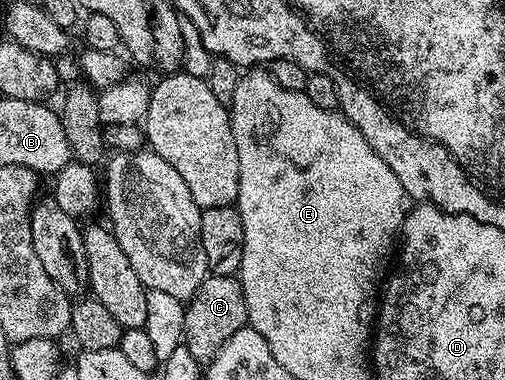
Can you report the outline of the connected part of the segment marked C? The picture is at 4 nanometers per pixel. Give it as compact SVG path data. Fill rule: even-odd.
M208 275L186 305L184 341L188 351L192 351L198 361L209 363L214 360L220 347L228 343L228 339L236 335L236 331L247 328L247 325L241 280L234 275Z

